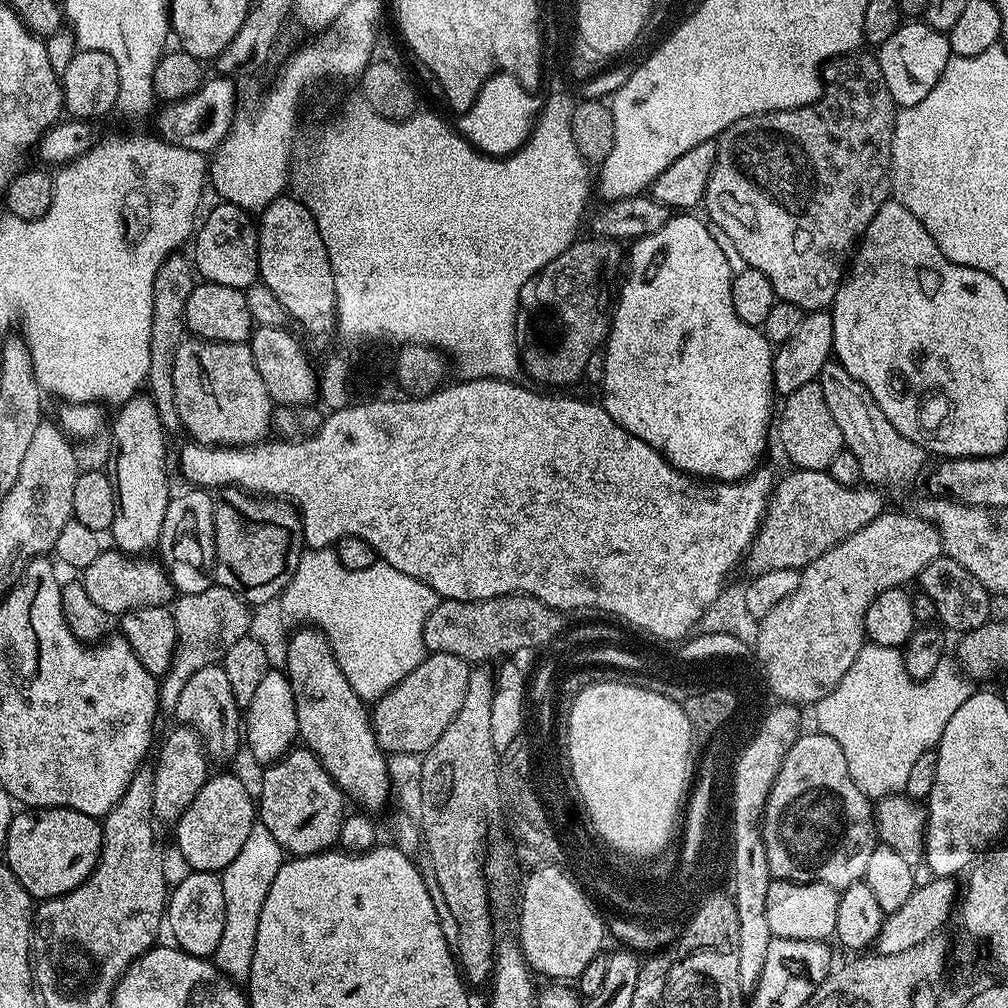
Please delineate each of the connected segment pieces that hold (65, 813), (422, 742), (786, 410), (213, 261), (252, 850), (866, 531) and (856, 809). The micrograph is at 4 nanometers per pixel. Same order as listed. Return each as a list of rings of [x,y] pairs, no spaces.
[[[33,808],[13,815],[6,846],[2,850],[6,867],[22,882],[28,895],[37,901],[52,900],[55,896],[74,890],[96,869],[102,850],[101,821],[69,808]]]
[[[431,652],[425,655],[423,662],[402,682],[396,683],[373,703],[370,717],[381,751],[389,755],[406,753],[420,756],[427,753],[461,709],[465,700],[463,686],[471,669],[469,661],[454,654]]]
[[[813,382],[794,390],[794,394],[783,397],[778,408],[778,424],[780,420],[780,444],[788,455],[788,460],[796,468],[806,470],[828,470],[834,458],[845,449],[842,430],[838,430],[838,422],[826,407],[826,398],[822,398],[819,383]]]
[[[216,202],[216,205],[209,210],[208,217],[205,220],[203,217],[199,221],[194,233],[195,271],[210,284],[234,286],[241,290],[251,288],[253,284],[257,283],[260,274],[257,239],[258,228],[249,213],[236,205]]]
[[[259,822],[253,824],[242,850],[234,862],[219,873],[222,882],[222,898],[226,898],[226,922],[222,926],[222,939],[214,957],[216,968],[223,976],[237,982],[250,978],[250,962],[254,958],[254,942],[258,938],[258,918],[262,918],[262,905],[270,894],[270,882],[274,882],[278,870],[284,865],[286,853],[274,839],[274,834]]]
[[[885,510],[881,516],[874,518],[874,522],[862,526],[862,530],[858,530],[858,534],[850,534],[850,538],[838,542],[838,546],[826,550],[826,554],[822,554],[822,558],[814,558],[814,562],[807,564],[800,572],[798,590],[794,590],[794,594],[790,594],[790,598],[782,598],[782,602],[778,602],[778,606],[774,606],[774,610],[770,610],[770,614],[766,614],[759,621],[760,629],[756,632],[754,647],[760,652],[760,656],[764,657],[768,676],[771,677],[772,688],[775,688],[776,692],[781,694],[782,702],[795,704],[806,702],[808,706],[815,706],[822,698],[826,698],[826,694],[830,694],[830,690],[834,690],[834,686],[838,686],[838,682],[842,682],[842,674],[846,674],[846,670],[850,670],[850,665],[854,663],[854,658],[858,658],[858,654],[864,649],[866,643],[864,619],[866,618],[866,610],[870,610],[870,602],[874,602],[874,598],[878,598],[878,594],[882,594],[882,590],[890,590],[891,588],[907,585],[907,580],[915,581],[919,577],[920,572],[926,570],[926,566],[930,566],[930,562],[934,562],[942,555],[944,547],[936,525],[930,523],[929,520],[923,520],[921,516],[917,516],[911,511],[908,512]]]
[[[812,730],[809,736],[808,733],[801,734],[796,739],[794,746],[786,754],[786,758],[778,770],[778,778],[774,778],[774,786],[770,790],[768,801],[764,807],[764,818],[760,834],[764,839],[766,862],[770,868],[770,874],[773,880],[793,880],[799,884],[819,882],[829,884],[831,888],[837,890],[849,888],[851,884],[858,884],[863,881],[870,854],[874,851],[878,843],[876,821],[874,819],[874,804],[866,794],[862,794],[862,790],[858,790],[858,786],[854,786],[854,782],[850,778],[850,770],[846,766],[846,754],[842,754],[842,746],[838,746],[838,742],[834,742],[834,738],[830,738],[822,731]]]

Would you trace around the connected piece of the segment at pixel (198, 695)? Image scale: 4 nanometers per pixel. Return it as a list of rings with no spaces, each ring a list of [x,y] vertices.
[[[220,664],[202,666],[198,674],[194,674],[182,686],[182,694],[178,694],[178,702],[174,709],[179,723],[186,728],[192,728],[198,734],[200,741],[204,743],[204,751],[207,752],[209,761],[224,764],[236,756],[236,751],[242,748],[242,709],[236,704],[234,690],[230,690],[230,678],[226,678],[223,667]]]

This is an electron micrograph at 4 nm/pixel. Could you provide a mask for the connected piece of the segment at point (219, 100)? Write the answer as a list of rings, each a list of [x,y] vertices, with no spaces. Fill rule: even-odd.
[[[219,74],[213,77],[213,80],[205,79],[200,88],[189,97],[169,103],[155,113],[154,132],[159,139],[201,154],[212,154],[216,151],[231,129],[232,120],[237,113],[238,94],[236,98],[235,79]]]

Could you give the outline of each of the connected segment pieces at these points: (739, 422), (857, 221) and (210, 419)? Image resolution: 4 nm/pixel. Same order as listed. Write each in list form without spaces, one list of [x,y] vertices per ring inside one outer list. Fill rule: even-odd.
[[[676,214],[654,234],[646,234],[631,245],[632,253],[627,253],[626,264],[632,267],[632,273],[624,280],[612,313],[612,327],[602,351],[605,358],[605,376],[602,383],[604,400],[602,407],[630,434],[642,438],[654,450],[658,450],[664,459],[671,462],[681,472],[703,478],[709,482],[731,482],[743,480],[756,471],[764,456],[764,447],[768,444],[768,423],[774,420],[774,389],[772,387],[772,357],[774,345],[765,338],[760,328],[751,328],[738,314],[734,314],[732,301],[732,278],[730,267],[721,247],[710,236],[710,230],[703,219],[695,220],[692,214]]]
[[[852,76],[849,80],[840,80],[837,84],[829,83],[824,93],[813,104],[790,110],[763,112],[757,116],[747,116],[734,122],[716,140],[716,157],[714,170],[710,174],[710,182],[706,186],[706,194],[702,205],[703,211],[708,211],[707,219],[726,230],[727,237],[737,246],[739,254],[745,258],[747,267],[762,270],[776,291],[777,301],[785,300],[798,306],[804,313],[822,312],[831,309],[832,299],[840,281],[846,275],[850,257],[859,245],[866,226],[878,214],[878,210],[892,196],[892,135],[898,106],[892,101],[892,95],[883,79],[872,76]]]
[[[185,339],[176,346],[174,354],[174,402],[178,406],[183,431],[189,432],[197,444],[213,446],[243,446],[259,444],[269,435],[272,426],[273,402],[266,394],[262,374],[254,366],[254,354],[250,354],[247,343],[214,344],[207,340]]]

